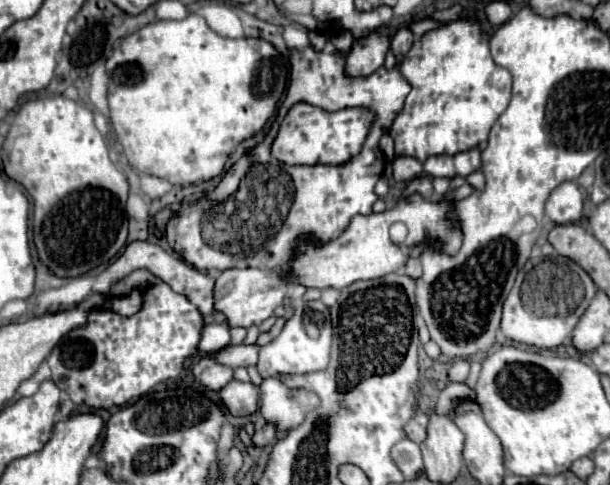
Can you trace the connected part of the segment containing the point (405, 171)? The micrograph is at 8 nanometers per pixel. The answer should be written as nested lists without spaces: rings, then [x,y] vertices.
[[[397,157],[393,161],[393,177],[397,181],[411,181],[423,173],[423,165],[413,157]]]

